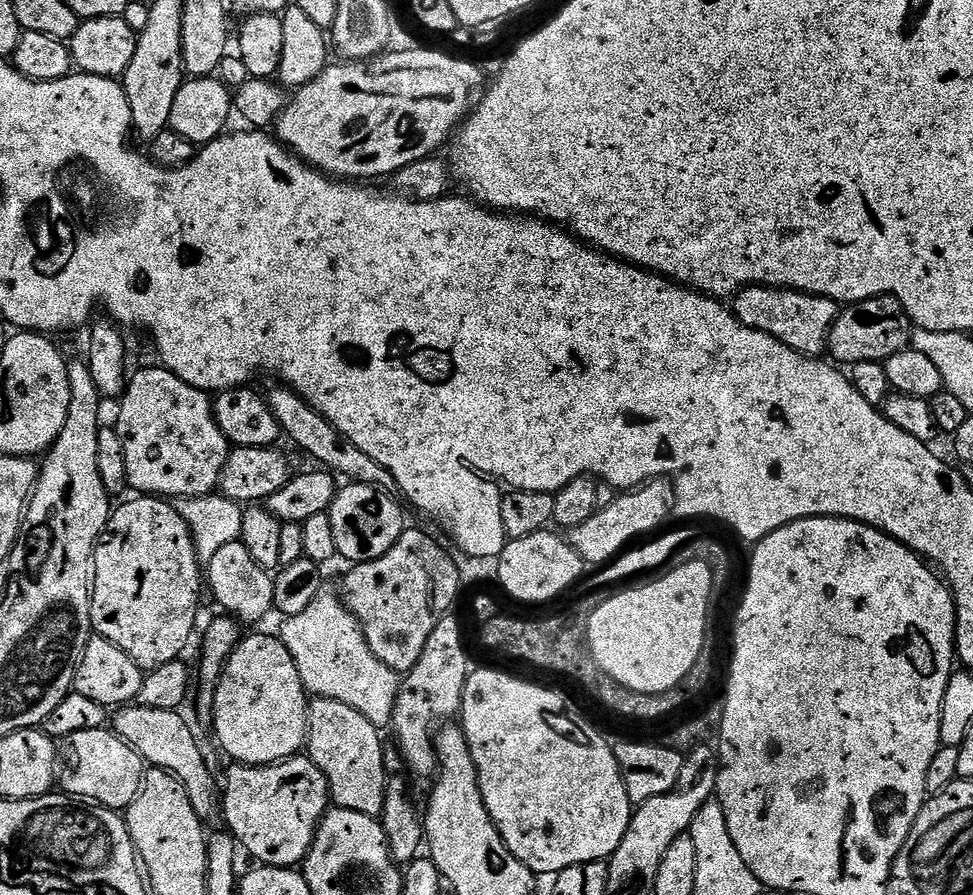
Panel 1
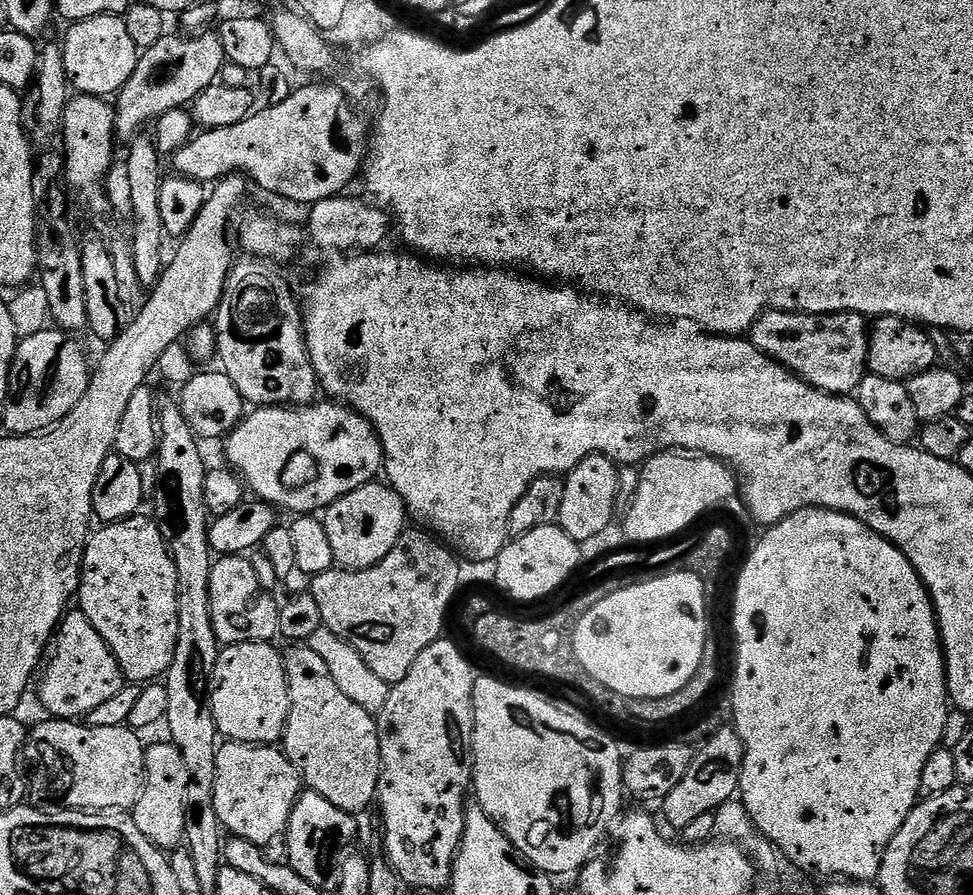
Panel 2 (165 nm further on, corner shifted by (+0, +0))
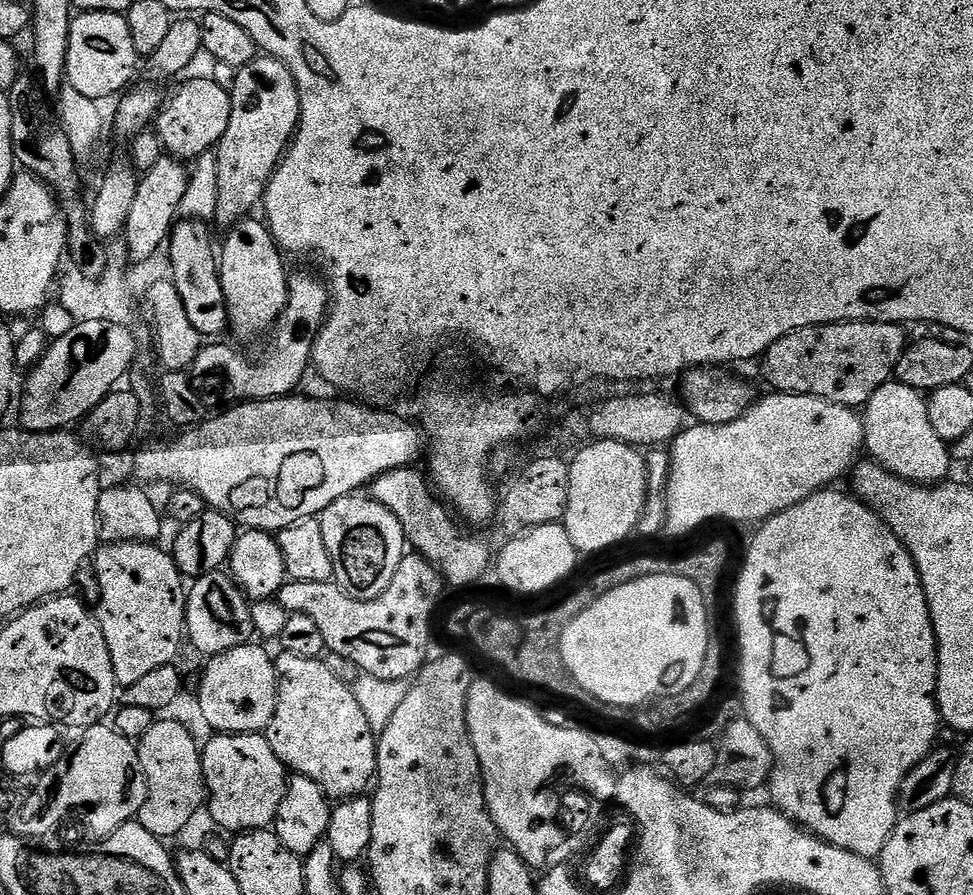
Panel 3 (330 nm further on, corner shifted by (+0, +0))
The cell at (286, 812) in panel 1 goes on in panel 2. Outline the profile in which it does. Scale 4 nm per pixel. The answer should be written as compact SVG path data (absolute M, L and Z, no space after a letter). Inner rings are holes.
M224 742L217 747L216 781L214 782L214 810L218 810L218 818L220 819L221 825L223 825L227 831L229 828L229 833L231 833L232 836L241 836L242 838L246 838L250 842L254 842L255 844L259 844L261 846L267 846L271 840L276 840L279 836L281 839L281 837L287 833L288 823L290 822L290 814L294 810L296 799L299 798L301 794L302 781L300 779L300 775L298 774L298 770L294 770L294 766L287 758L284 757L284 753L279 747L261 746L258 744L237 744L235 742Z

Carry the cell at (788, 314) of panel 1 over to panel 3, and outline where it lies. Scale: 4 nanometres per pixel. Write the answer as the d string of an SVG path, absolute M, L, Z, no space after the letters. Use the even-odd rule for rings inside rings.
M843 320L840 324L806 326L802 330L786 334L786 338L778 338L778 342L768 348L762 357L764 376L768 379L769 389L799 396L826 398L826 402L860 410L868 403L874 390L878 390L878 386L889 383L895 377L898 362L910 343L910 337L904 332L907 331L903 324L873 320Z

